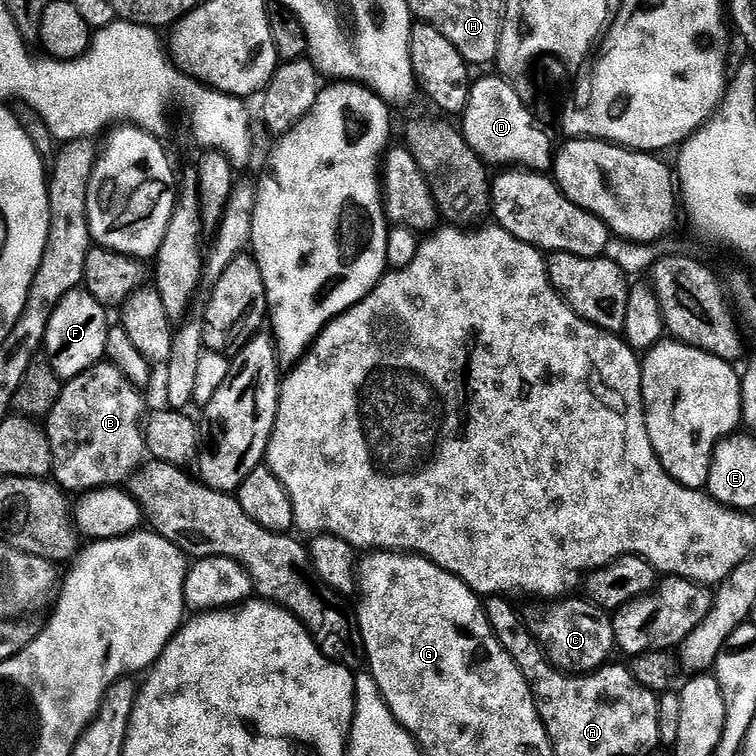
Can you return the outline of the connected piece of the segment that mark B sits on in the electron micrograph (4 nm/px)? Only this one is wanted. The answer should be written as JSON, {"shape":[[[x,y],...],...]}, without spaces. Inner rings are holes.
{"shape":[[[111,362],[94,364],[61,387],[58,402],[46,417],[46,431],[52,451],[52,476],[65,493],[95,492],[97,488],[120,486],[125,483],[123,480],[133,479],[131,476],[143,466],[144,458],[146,460],[149,455],[144,437],[144,395],[119,365]]]}

